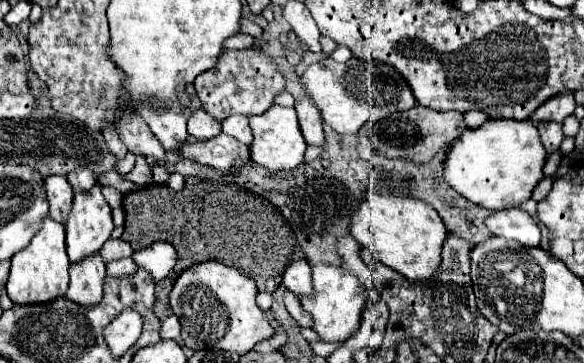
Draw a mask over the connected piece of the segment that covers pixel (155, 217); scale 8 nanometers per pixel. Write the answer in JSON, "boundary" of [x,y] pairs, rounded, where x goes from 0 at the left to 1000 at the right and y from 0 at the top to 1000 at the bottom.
{"boundary":[[[337,485],[320,490],[310,529],[293,523],[286,507],[255,507],[241,523],[214,534],[211,579],[214,639],[207,656],[221,667],[228,689],[255,683],[265,667],[289,667],[303,689],[300,738],[289,749],[289,760],[269,777],[265,865],[276,882],[296,865],[289,804],[300,771],[313,744],[341,722],[372,716],[396,727],[420,760],[430,760],[447,804],[467,804],[481,782],[488,738],[498,722],[522,711],[522,694],[509,672],[481,584],[450,540],[416,529],[416,518],[406,507],[378,507]]]}

